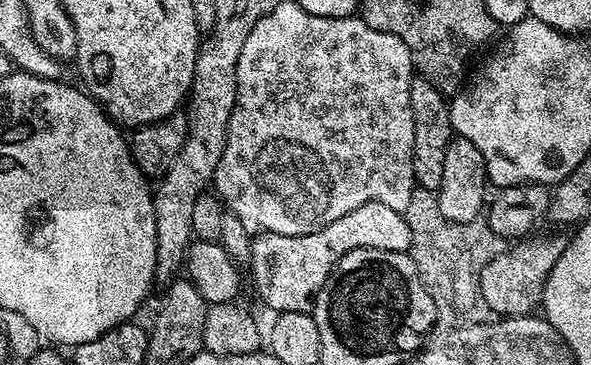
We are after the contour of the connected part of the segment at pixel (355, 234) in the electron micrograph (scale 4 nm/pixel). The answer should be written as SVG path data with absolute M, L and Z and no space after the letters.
M371 201L362 207L354 207L342 219L334 219L326 227L322 227L318 232L310 235L278 235L277 233L262 233L252 238L252 259L250 270L252 269L252 281L256 284L256 293L272 308L273 314L289 313L298 311L299 313L312 313L316 307L316 298L324 292L329 284L332 272L337 272L342 258L355 249L381 249L391 253L408 253L411 247L410 227L407 226L403 212L394 207L386 207L386 203Z

